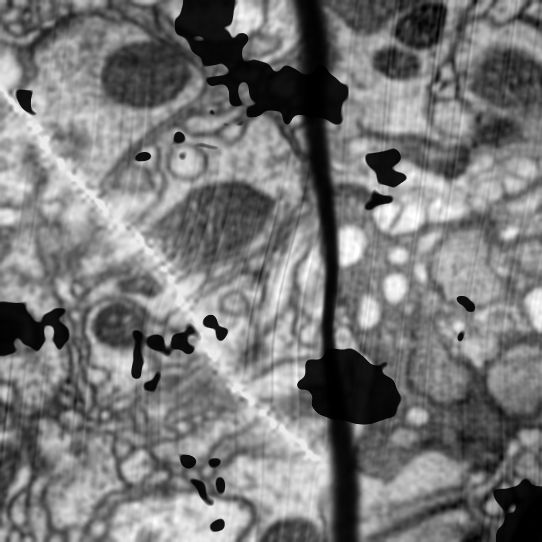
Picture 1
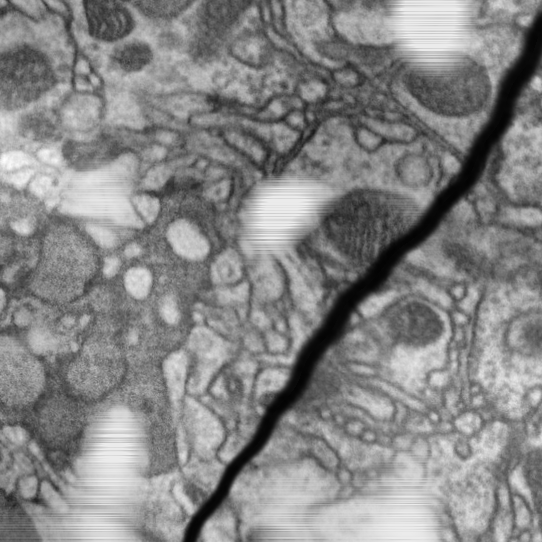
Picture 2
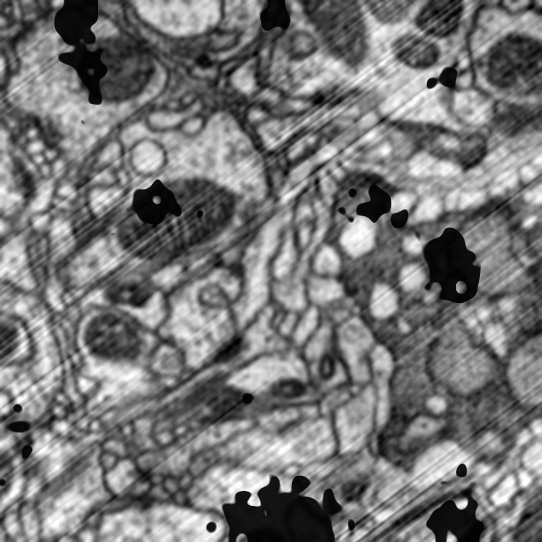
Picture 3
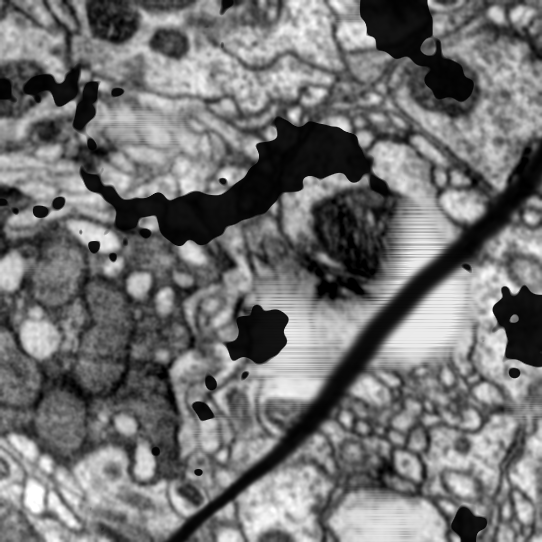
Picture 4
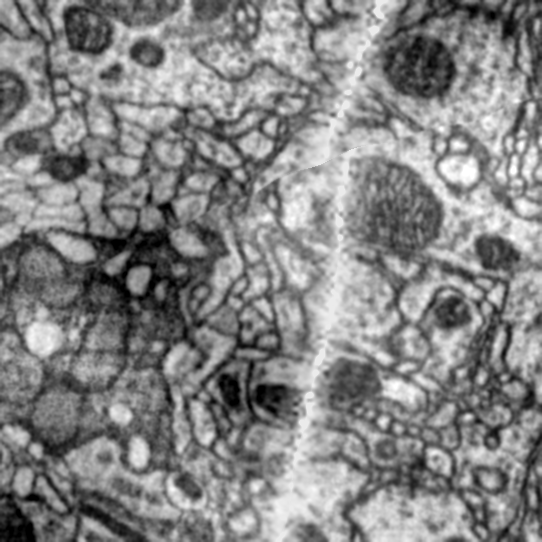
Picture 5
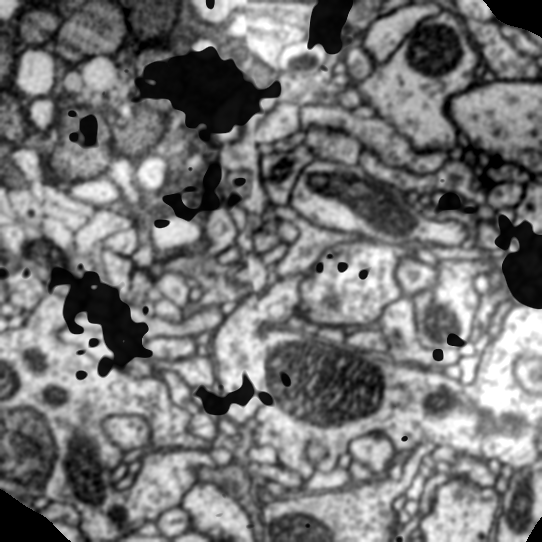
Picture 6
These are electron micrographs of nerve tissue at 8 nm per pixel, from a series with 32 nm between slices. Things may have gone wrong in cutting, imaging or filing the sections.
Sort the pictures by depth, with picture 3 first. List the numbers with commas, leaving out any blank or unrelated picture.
3, 1, 2, 6, 5, 4

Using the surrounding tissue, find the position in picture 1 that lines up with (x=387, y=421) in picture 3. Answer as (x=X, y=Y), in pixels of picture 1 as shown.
(x=365, y=432)

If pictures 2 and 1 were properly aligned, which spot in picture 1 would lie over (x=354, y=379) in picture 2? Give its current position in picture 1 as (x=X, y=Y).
(x=177, y=382)

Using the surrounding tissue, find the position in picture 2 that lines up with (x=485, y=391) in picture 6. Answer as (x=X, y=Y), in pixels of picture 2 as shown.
(x=496, y=292)

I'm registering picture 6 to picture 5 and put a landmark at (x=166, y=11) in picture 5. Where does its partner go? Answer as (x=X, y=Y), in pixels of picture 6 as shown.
(x=51, y=441)

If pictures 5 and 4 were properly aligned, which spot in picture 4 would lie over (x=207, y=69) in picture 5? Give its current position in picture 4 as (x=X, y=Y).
(x=230, y=58)

